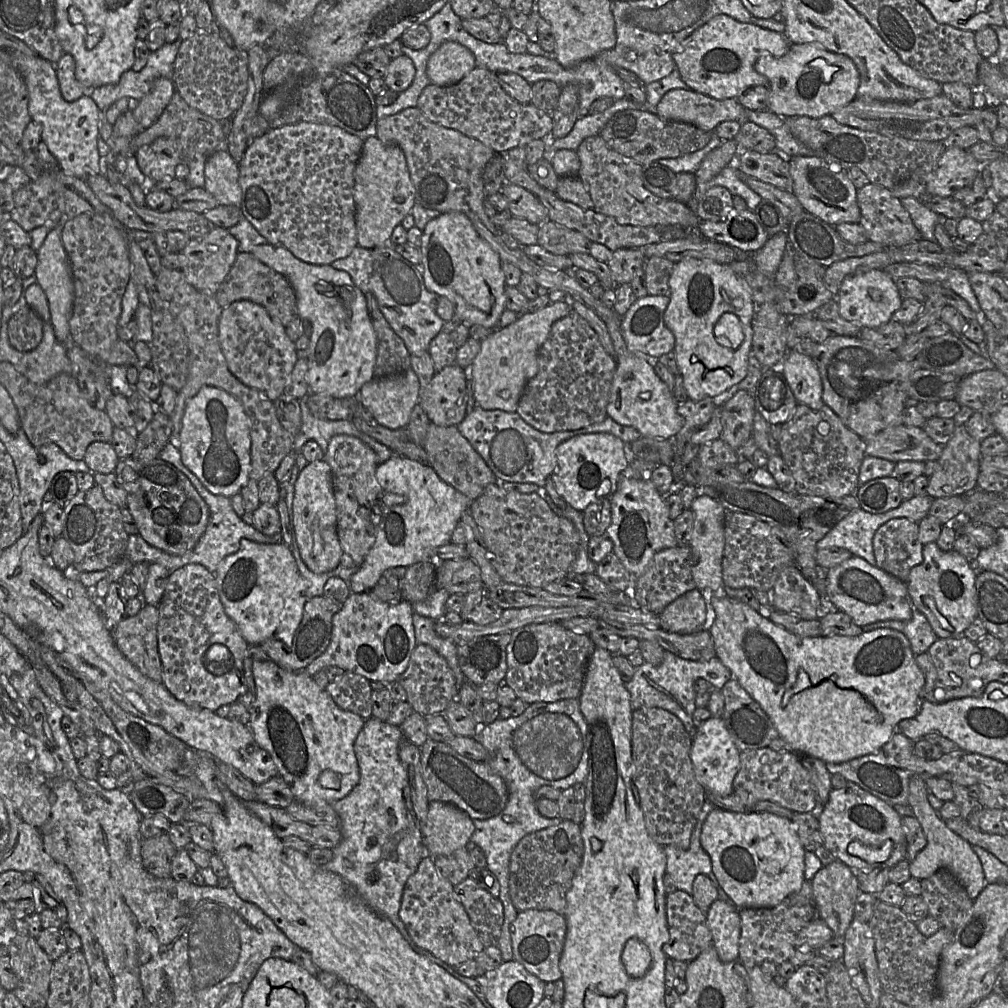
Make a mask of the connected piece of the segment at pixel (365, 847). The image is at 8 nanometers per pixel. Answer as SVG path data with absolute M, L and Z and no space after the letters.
M376 718L365 720L355 742L360 780L344 798L333 801L330 806L340 818L341 841L333 848L333 858L323 867L340 875L356 894L373 910L386 917L411 945L420 949L411 939L404 923L399 918L403 889L407 879L416 871L422 859L429 856L423 843L420 822L407 807L403 789L408 785L408 775L399 759L399 747L405 740L399 727Z

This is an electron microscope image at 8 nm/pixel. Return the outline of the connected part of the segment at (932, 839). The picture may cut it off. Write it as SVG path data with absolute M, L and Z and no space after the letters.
M911 778L907 804L913 816L920 823L927 840L926 846L910 862L911 876L923 880L940 869L947 869L964 886L969 897L974 900L987 885L981 861L974 852L973 846L946 826L939 812L928 802L927 795L928 789L924 779Z

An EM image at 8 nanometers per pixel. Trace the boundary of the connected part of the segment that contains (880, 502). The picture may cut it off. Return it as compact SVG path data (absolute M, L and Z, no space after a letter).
M894 477L877 478L857 487L854 495L860 509L871 514L883 514L900 506L900 482Z

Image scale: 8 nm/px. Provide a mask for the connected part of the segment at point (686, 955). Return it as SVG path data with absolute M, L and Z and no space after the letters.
M677 890L666 895L666 917L669 940L663 951L669 959L689 963L713 946L706 915L687 892Z

